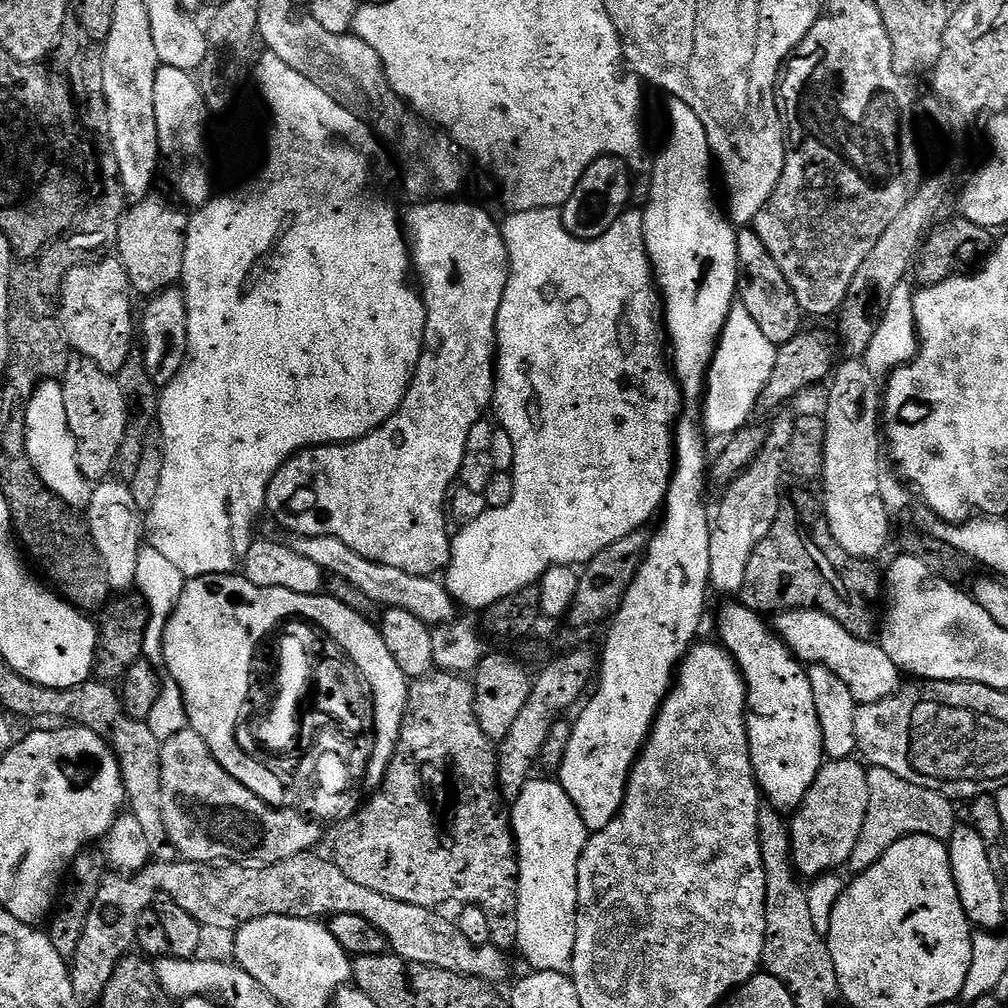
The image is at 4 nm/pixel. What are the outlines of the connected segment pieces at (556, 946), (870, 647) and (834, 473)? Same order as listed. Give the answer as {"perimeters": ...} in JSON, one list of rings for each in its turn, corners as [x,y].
{"perimeters":[[[[533,778],[528,781],[527,786],[522,790],[520,796],[515,797],[514,803],[510,808],[510,819],[512,821],[512,830],[516,838],[516,851],[524,848],[524,892],[518,890],[518,952],[528,959],[529,969],[537,972],[562,972],[567,973],[572,967],[572,955],[576,946],[576,903],[578,902],[578,859],[576,852],[582,854],[590,835],[588,827],[582,822],[574,802],[570,802],[570,794],[555,779],[539,780]]],[[[789,610],[779,613],[775,620],[774,631],[792,651],[792,655],[805,665],[821,664],[834,670],[834,674],[838,674],[838,678],[850,686],[850,694],[854,694],[857,705],[873,704],[900,691],[902,670],[890,658],[890,654],[881,650],[879,643],[854,638],[850,630],[821,612]]],[[[860,358],[845,359],[839,365],[831,384],[832,393],[828,396],[828,409],[823,409],[822,412],[826,426],[826,466],[822,477],[824,519],[828,522],[830,534],[834,534],[838,546],[842,546],[846,554],[872,562],[877,559],[875,556],[883,554],[884,547],[888,544],[888,519],[890,519],[890,513],[879,493],[879,478],[882,473],[880,467],[882,384],[873,374],[870,374],[870,370]]]]}

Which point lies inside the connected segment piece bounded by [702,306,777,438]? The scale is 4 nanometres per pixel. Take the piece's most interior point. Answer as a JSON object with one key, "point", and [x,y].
{"point":[732,393]}

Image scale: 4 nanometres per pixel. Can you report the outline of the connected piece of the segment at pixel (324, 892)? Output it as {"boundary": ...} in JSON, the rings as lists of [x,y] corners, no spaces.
{"boundary":[[[315,851],[304,852],[294,858],[286,858],[277,864],[263,866],[245,866],[243,864],[190,864],[187,862],[152,862],[147,868],[135,873],[131,878],[120,874],[108,874],[98,890],[98,898],[90,906],[90,914],[84,923],[82,934],[78,938],[75,956],[70,960],[72,985],[74,994],[81,1005],[99,1005],[104,997],[106,986],[114,979],[114,970],[124,957],[133,951],[138,930],[138,918],[149,911],[157,903],[156,895],[174,901],[186,914],[194,914],[194,918],[205,929],[217,928],[220,932],[235,933],[248,922],[267,916],[297,916],[303,920],[320,920],[338,914],[358,914],[358,918],[366,918],[373,926],[378,926],[386,938],[389,949],[406,962],[418,962],[422,966],[434,966],[438,970],[450,970],[454,974],[462,974],[470,978],[485,980],[488,984],[503,985],[503,980],[512,972],[512,960],[507,951],[491,944],[474,946],[462,935],[462,930],[451,919],[447,920],[435,908],[414,906],[410,902],[398,902],[386,894],[378,894],[378,890],[366,890],[366,886],[358,886],[351,878],[346,878],[335,859],[316,856]]]}

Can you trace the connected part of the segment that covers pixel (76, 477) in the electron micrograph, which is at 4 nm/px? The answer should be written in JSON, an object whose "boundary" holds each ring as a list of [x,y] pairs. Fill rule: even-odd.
{"boundary":[[[45,380],[28,399],[28,407],[23,409],[26,426],[26,450],[38,478],[62,502],[73,510],[87,509],[92,497],[93,485],[84,477],[76,453],[76,439],[66,418],[64,389],[56,380]]]}

